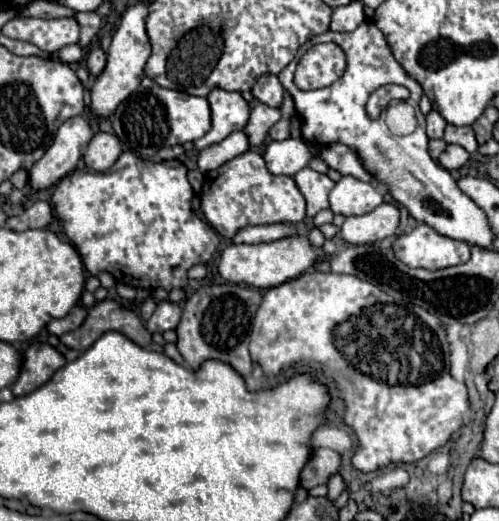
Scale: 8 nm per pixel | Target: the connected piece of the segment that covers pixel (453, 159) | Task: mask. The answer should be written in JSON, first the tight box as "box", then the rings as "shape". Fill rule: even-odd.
{"box":[438,144,470,170],"shape":[[[450,144],[438,158],[438,162],[446,168],[446,170],[458,170],[462,168],[466,162],[468,162],[470,154],[462,148],[462,146],[456,146],[456,144]]]}

